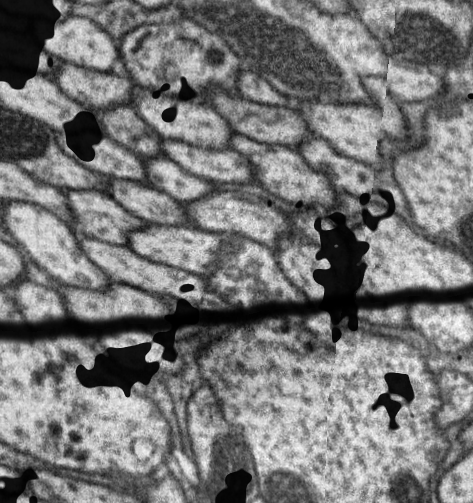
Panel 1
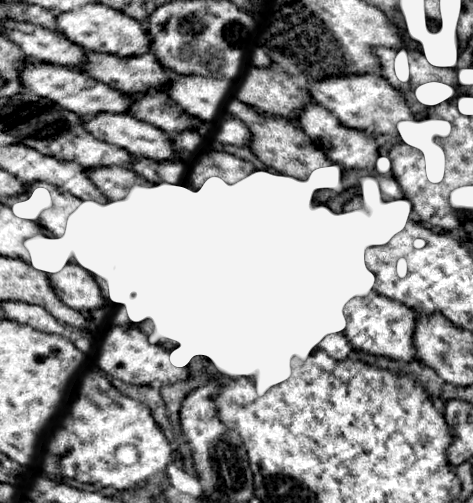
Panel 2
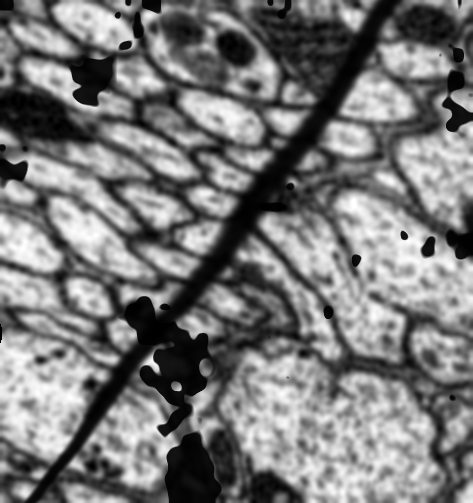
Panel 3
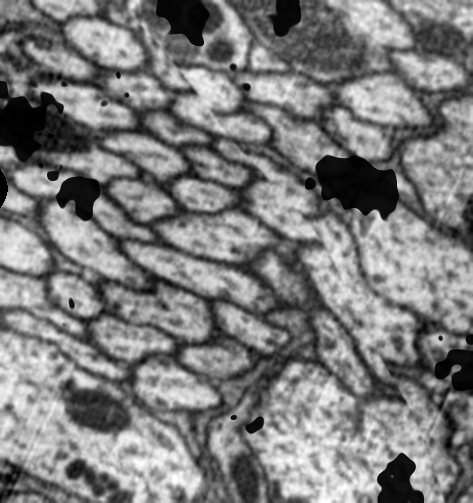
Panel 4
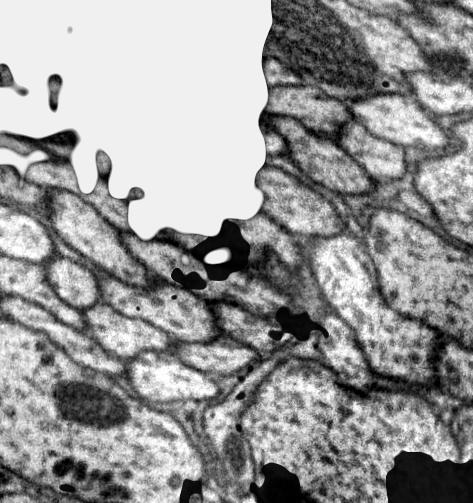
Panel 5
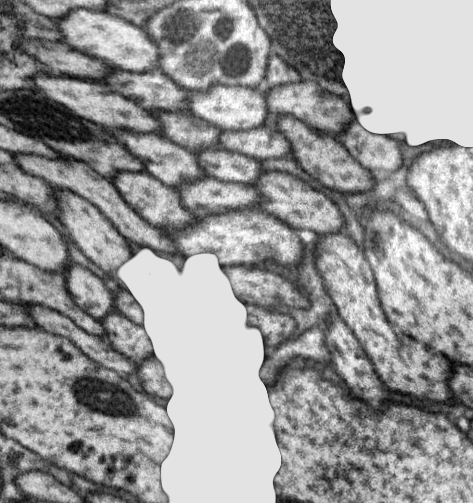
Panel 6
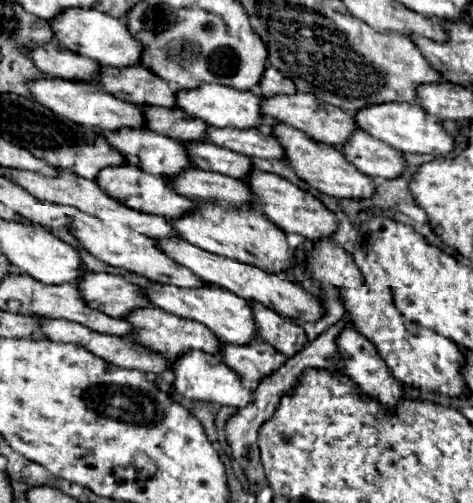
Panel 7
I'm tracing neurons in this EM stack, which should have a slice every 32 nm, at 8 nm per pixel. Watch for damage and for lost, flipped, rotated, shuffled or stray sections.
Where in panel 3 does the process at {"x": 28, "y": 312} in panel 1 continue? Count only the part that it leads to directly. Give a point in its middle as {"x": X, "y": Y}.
{"x": 90, "y": 297}

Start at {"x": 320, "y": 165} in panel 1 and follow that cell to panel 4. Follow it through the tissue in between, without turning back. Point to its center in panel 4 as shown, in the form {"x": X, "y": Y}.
{"x": 366, "y": 142}

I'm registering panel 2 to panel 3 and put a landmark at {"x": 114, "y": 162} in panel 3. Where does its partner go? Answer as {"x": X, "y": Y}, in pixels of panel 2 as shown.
{"x": 103, "y": 154}

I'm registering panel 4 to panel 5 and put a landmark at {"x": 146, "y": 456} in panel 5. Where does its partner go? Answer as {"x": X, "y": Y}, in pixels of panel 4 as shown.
{"x": 150, "y": 466}

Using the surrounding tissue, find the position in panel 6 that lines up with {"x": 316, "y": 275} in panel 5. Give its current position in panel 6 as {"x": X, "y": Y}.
{"x": 314, "y": 266}

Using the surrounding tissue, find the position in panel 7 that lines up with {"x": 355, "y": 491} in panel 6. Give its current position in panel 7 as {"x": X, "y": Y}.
{"x": 366, "y": 484}

